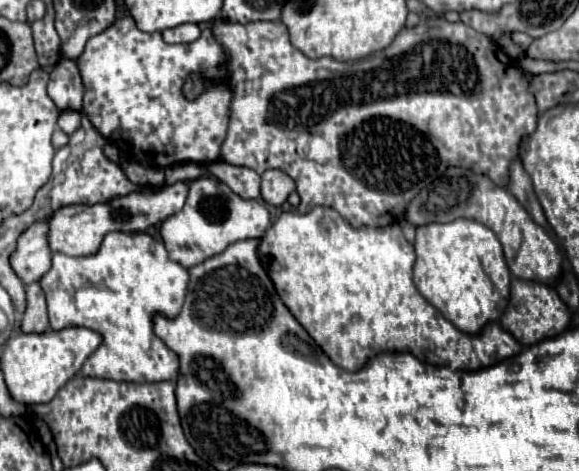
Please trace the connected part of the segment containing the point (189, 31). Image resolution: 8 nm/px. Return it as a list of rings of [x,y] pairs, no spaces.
[[[179,25],[177,29],[169,29],[163,35],[171,35],[171,43],[191,43],[199,37],[199,27],[197,25]]]

